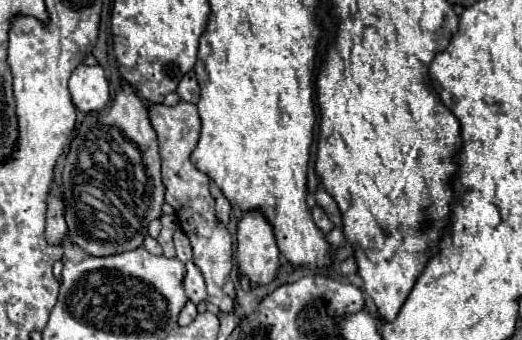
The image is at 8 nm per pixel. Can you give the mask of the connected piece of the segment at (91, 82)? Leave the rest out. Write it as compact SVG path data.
M81 63L73 73L71 73L71 79L69 79L69 91L71 91L71 97L73 97L73 103L79 111L99 111L103 109L107 103L109 103L109 83L107 83L107 77L105 77L105 71L101 65L85 65Z

